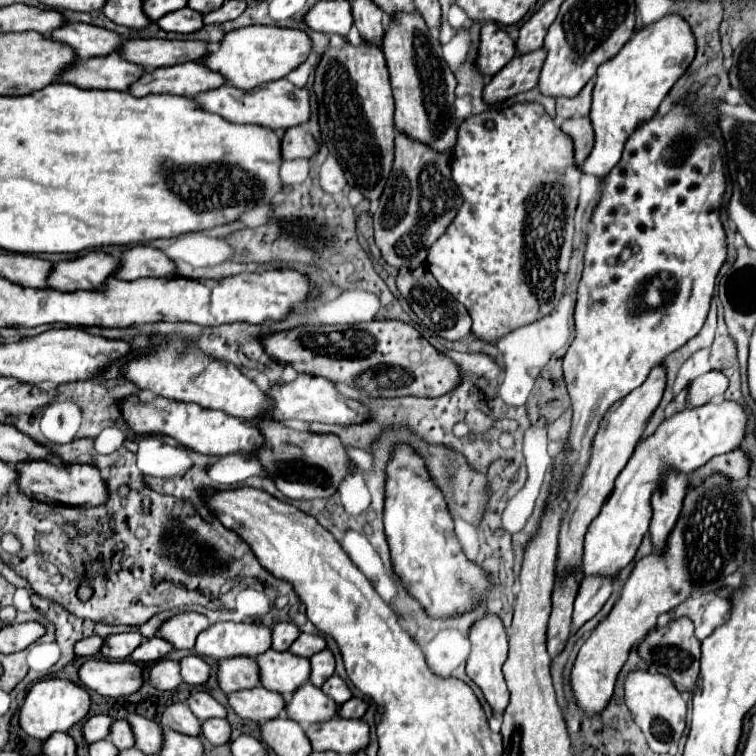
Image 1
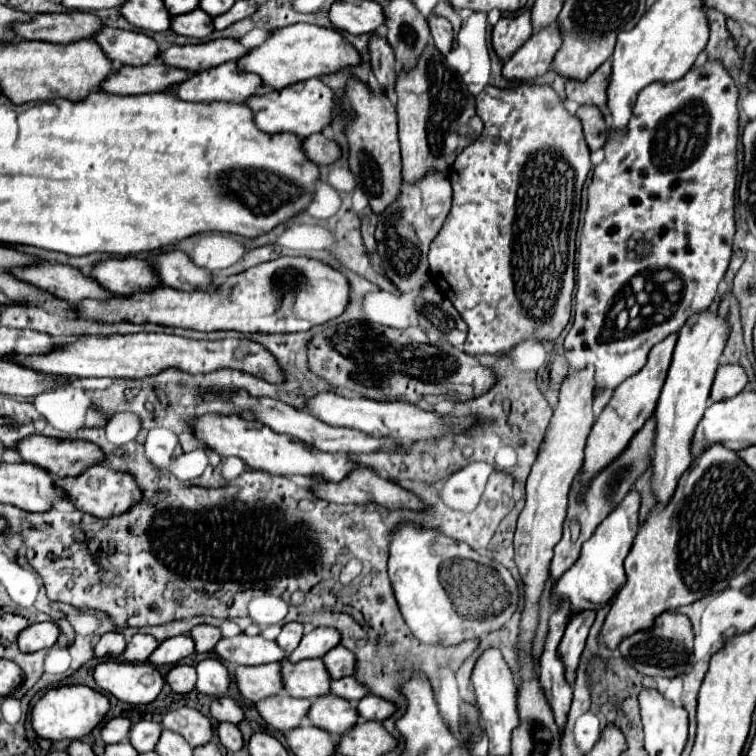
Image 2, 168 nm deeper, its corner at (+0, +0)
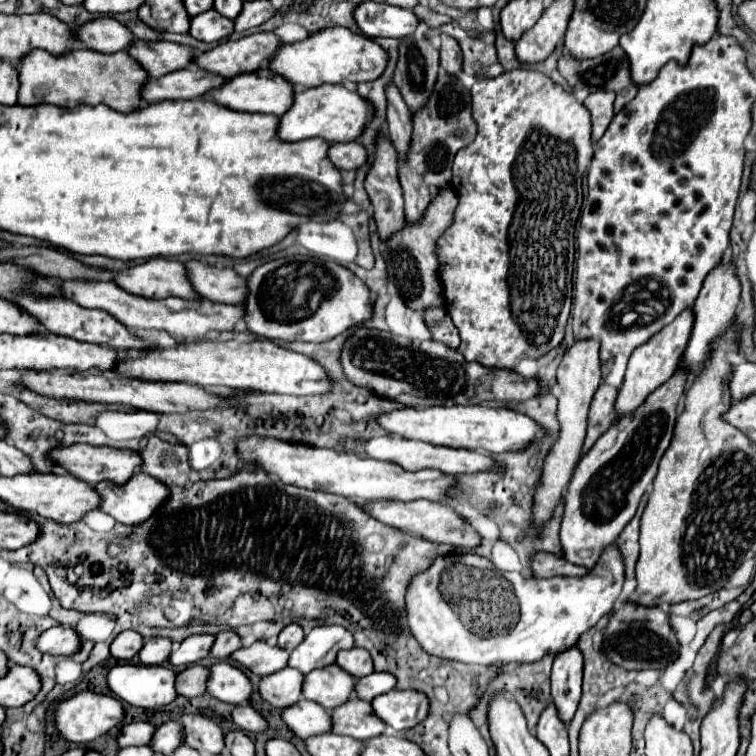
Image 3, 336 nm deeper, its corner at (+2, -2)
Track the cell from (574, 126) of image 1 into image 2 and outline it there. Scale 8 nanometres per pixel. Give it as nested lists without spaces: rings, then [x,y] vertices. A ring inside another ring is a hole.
[[[584,105],[584,107],[578,107],[576,115],[584,125],[584,137],[586,137],[586,143],[590,147],[590,151],[596,151],[596,149],[604,147],[604,143],[608,139],[608,127],[604,123],[604,117],[602,117],[600,109],[592,107],[592,105]]]

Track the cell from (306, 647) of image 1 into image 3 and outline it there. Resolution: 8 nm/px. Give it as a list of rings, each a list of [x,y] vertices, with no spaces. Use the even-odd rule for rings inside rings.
[[[320,625],[314,627],[290,653],[288,665],[302,673],[310,673],[312,669],[332,665],[336,653],[350,647],[354,647],[354,639],[348,629],[340,625]]]

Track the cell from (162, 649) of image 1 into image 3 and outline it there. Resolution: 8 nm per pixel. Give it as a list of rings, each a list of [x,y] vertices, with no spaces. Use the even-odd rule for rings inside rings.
[[[190,635],[186,637],[168,657],[168,663],[174,667],[192,665],[204,657],[208,657],[210,641],[214,641],[214,635]]]

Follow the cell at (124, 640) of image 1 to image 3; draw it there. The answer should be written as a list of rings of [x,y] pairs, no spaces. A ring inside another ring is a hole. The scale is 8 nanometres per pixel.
[[[154,637],[150,641],[144,641],[138,659],[142,665],[162,665],[166,661],[166,657],[172,651],[172,641],[164,639],[164,637]]]

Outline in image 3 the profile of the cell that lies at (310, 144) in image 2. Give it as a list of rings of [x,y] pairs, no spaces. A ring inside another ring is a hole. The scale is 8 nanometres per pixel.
[[[356,141],[330,143],[328,159],[336,169],[358,169],[366,161],[366,151]]]

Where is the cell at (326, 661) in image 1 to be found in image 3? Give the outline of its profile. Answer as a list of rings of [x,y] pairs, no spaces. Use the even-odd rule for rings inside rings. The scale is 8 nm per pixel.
[[[348,649],[348,651],[340,651],[336,657],[336,665],[340,669],[344,669],[346,673],[350,673],[354,679],[370,675],[374,671],[372,661],[370,661],[370,653],[366,653],[366,649]]]

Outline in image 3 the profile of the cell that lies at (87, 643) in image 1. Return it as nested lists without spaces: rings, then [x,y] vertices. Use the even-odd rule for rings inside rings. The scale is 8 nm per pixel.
[[[122,631],[110,645],[110,655],[120,661],[130,661],[138,649],[142,647],[144,639],[136,631]]]

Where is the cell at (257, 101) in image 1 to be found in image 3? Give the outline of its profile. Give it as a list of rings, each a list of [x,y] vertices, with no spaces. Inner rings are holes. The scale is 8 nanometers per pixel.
[[[318,85],[306,91],[296,91],[292,107],[280,115],[276,135],[280,141],[300,141],[310,137],[320,137],[328,143],[332,141],[354,141],[364,125],[372,119],[372,105],[362,99],[356,91],[344,87],[344,85]]]

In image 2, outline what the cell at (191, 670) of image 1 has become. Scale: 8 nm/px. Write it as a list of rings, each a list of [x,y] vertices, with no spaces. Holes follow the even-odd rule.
[[[204,659],[196,665],[198,683],[196,689],[210,697],[220,697],[230,687],[230,673],[218,659]]]

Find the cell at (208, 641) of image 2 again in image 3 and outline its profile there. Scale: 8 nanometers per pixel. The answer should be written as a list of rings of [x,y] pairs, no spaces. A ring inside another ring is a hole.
[[[222,631],[214,639],[214,645],[210,647],[210,655],[216,659],[228,659],[232,649],[238,649],[238,647],[242,647],[240,637],[234,631]]]

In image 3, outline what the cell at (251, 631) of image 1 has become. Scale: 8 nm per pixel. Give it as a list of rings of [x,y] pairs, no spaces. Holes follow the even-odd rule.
[[[256,641],[250,647],[240,647],[230,655],[232,661],[250,669],[254,675],[264,677],[276,673],[288,665],[288,651],[272,647],[266,641]]]

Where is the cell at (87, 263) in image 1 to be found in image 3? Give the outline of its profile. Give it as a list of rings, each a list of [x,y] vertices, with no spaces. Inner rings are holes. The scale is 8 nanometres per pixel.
[[[162,257],[120,271],[114,275],[112,281],[124,291],[148,299],[164,299],[170,295],[182,299],[198,297],[186,279],[184,265]]]

